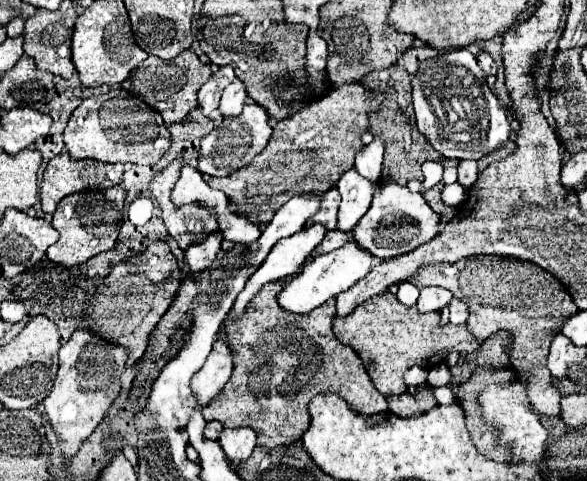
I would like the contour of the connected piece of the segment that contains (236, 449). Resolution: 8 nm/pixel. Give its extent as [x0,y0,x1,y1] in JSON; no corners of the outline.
[220,429,256,459]

